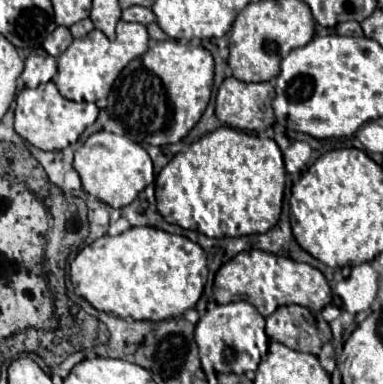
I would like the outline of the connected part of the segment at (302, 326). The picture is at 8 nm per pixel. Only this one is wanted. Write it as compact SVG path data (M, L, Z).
M279 306L267 318L267 336L291 350L317 354L325 342L331 340L331 328L321 318L303 306Z

